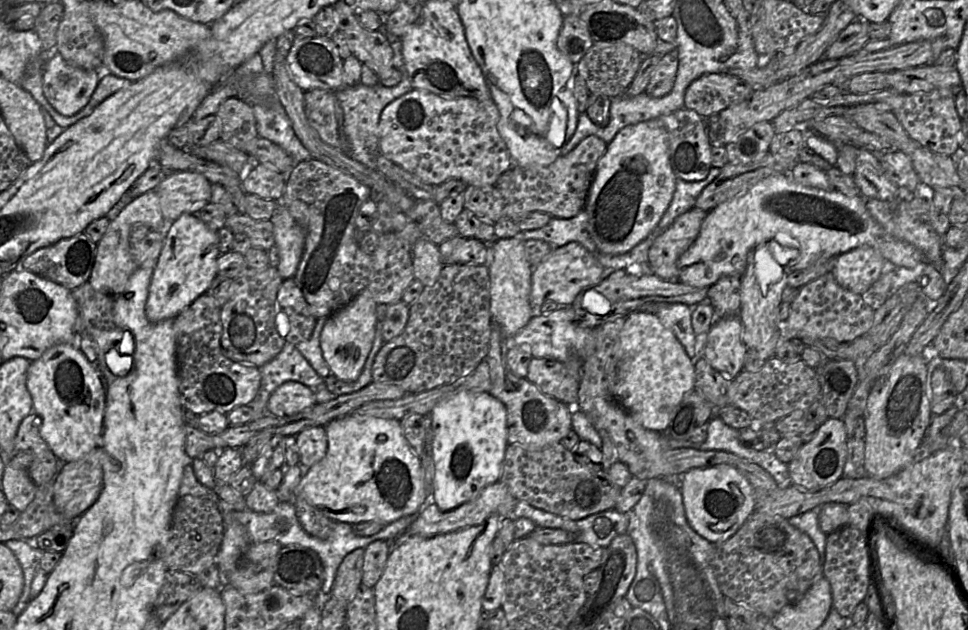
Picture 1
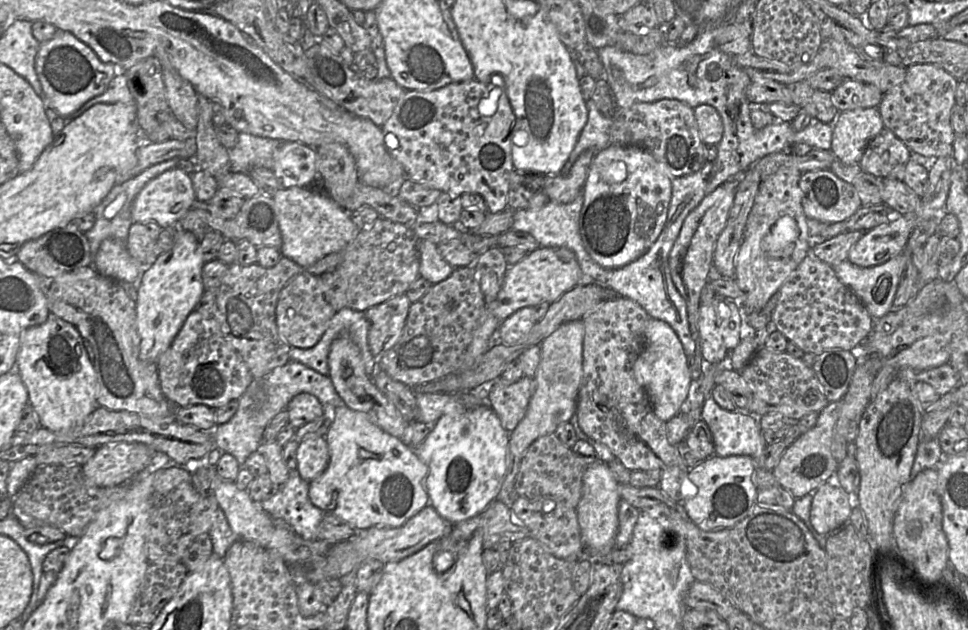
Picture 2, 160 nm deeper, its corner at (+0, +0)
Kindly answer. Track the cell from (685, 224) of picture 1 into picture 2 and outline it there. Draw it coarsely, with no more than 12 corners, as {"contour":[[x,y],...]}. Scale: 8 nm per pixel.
{"contour":[[737,180],[706,194],[669,255],[695,344],[693,399],[702,375],[700,296],[726,226]]}

